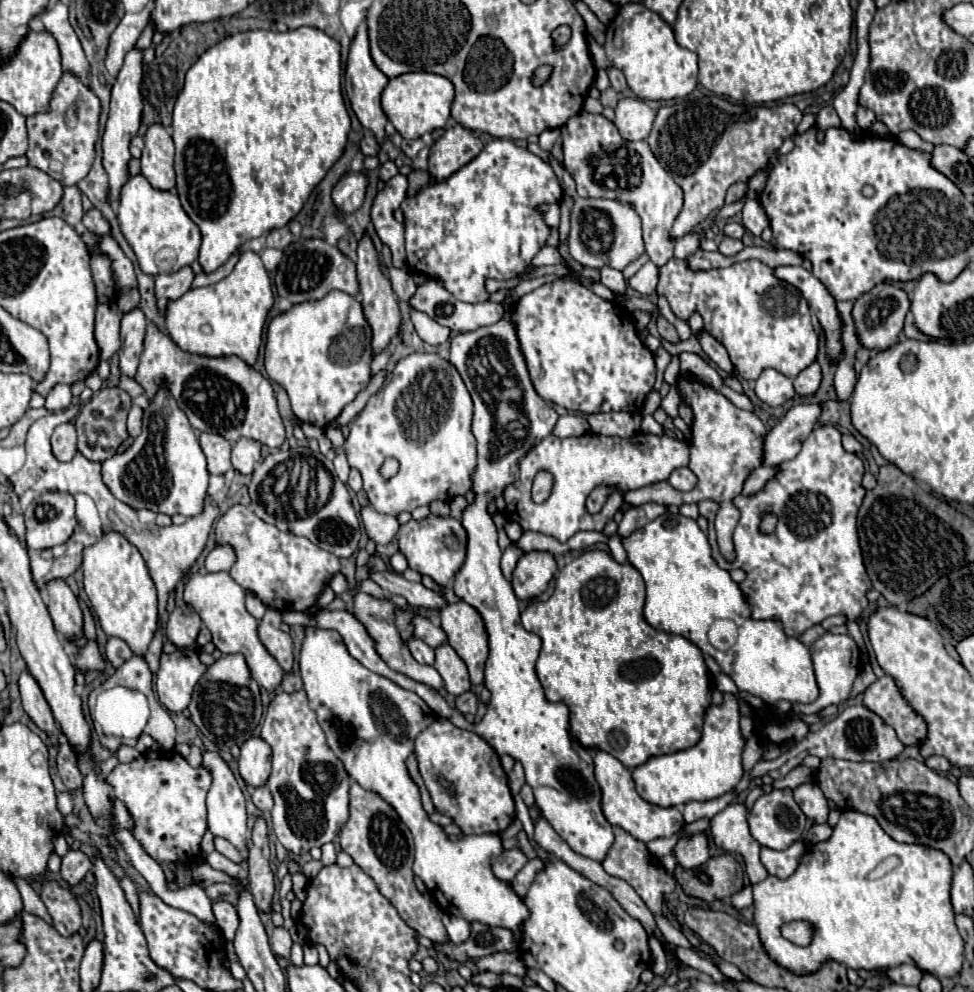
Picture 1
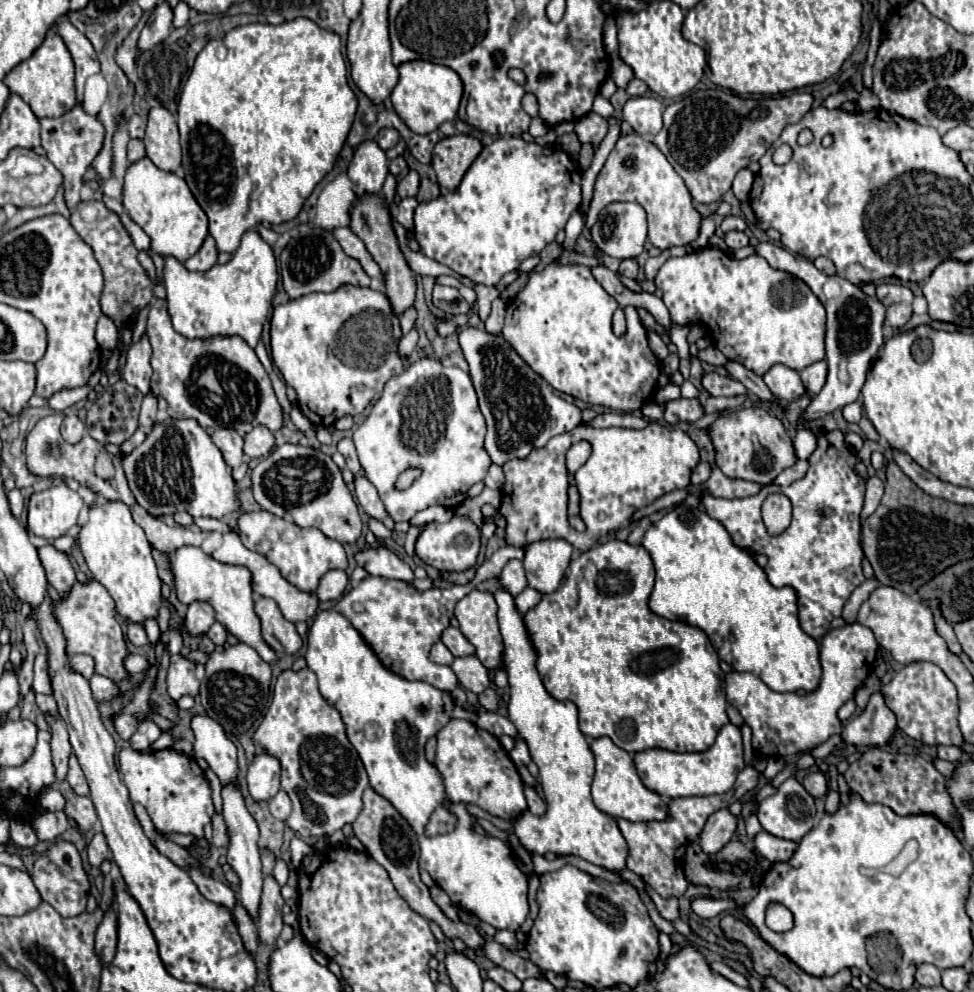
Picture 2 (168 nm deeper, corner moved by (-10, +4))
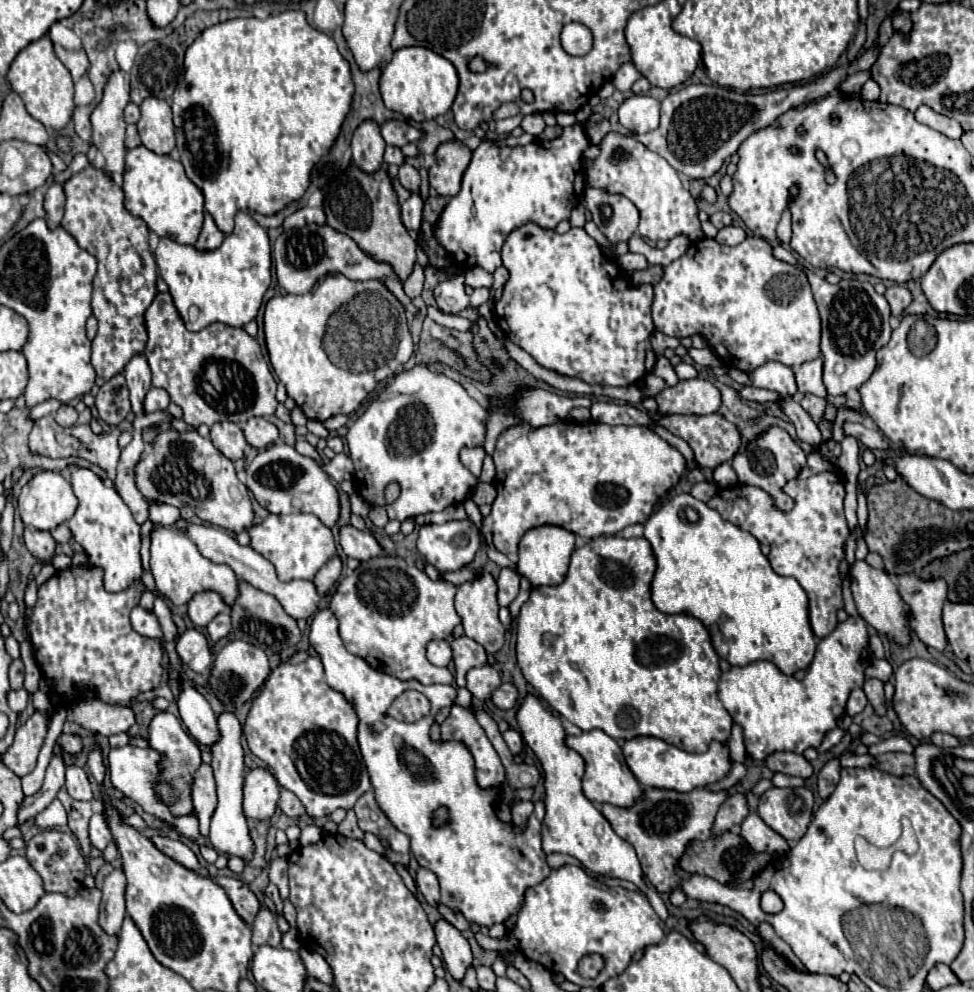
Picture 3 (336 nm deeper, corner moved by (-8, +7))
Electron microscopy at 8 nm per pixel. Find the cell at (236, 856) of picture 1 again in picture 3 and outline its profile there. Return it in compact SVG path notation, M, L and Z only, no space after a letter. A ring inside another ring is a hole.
M202 763L200 769L194 773L192 801L194 801L198 821L200 821L200 833L202 833L204 839L208 839L210 815L214 815L214 807L216 807L216 783L214 783L210 765Z

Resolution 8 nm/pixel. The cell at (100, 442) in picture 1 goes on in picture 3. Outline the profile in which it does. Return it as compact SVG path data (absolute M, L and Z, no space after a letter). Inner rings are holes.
M118 373L110 381L106 381L96 395L98 417L110 427L120 425L130 413L130 399L124 375Z

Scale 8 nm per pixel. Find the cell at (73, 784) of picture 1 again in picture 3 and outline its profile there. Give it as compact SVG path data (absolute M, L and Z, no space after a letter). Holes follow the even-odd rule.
M70 765L66 769L66 789L74 799L80 799L80 801L90 801L94 797L90 779L86 771L78 765Z

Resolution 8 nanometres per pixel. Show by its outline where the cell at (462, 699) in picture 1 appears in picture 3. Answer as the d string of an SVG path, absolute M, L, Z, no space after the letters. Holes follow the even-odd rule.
M502 683L498 689L494 689L492 703L500 709L510 709L516 703L516 697L518 697L516 687L512 683Z

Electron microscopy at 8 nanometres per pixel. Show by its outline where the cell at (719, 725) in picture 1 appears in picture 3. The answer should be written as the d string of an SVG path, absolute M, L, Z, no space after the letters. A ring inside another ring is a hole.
M634 737L624 743L622 751L630 771L642 785L656 789L672 789L678 793L686 793L696 787L714 785L720 779L724 779L732 767L728 745L718 741L710 743L706 753L688 753L656 737Z

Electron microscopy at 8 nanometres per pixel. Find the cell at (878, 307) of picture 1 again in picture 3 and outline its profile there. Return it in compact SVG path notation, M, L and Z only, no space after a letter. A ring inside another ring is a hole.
M892 285L892 287L888 287L886 293L884 293L884 297L888 299L894 317L900 317L902 311L912 303L910 291L908 291L906 287L902 287L902 285Z

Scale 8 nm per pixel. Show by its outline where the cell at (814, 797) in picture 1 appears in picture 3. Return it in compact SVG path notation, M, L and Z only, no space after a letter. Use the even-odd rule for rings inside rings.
M774 753L766 759L766 765L774 773L786 773L802 779L808 779L812 775L812 765L802 755L796 753Z

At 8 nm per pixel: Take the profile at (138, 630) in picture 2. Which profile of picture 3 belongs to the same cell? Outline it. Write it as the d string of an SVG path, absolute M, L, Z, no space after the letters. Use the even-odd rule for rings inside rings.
M134 607L132 609L132 629L144 637L152 637L152 639L160 639L162 631L158 631L158 619L154 613L144 611L142 607Z

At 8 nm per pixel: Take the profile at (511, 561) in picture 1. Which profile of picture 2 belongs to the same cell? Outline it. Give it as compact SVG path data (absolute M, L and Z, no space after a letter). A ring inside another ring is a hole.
M512 560L504 566L504 570L498 576L500 588L506 590L512 596L518 596L524 588L526 588L526 574L524 574L524 566L520 560Z

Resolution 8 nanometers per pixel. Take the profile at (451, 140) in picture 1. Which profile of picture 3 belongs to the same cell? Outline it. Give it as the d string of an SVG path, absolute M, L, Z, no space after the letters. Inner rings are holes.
M446 141L436 149L436 161L430 167L430 185L442 197L452 197L460 191L462 173L472 159L472 151L460 141Z

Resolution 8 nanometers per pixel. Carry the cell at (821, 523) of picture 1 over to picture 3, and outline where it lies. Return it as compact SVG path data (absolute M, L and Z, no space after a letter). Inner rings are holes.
M822 471L808 479L790 479L784 491L794 499L794 509L782 513L772 507L766 491L752 485L736 485L720 489L708 505L716 509L722 519L752 533L762 545L770 547L768 561L774 573L794 577L808 593L808 617L818 639L830 635L838 625L836 611L844 607L840 561L844 559L844 543L850 535L844 517L844 481L836 471Z

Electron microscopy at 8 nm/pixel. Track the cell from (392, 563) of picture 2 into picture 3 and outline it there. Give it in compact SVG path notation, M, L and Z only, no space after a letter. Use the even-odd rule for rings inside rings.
M352 525L340 529L340 545L348 557L358 559L358 561L366 561L366 559L374 559L378 555L386 555L384 547L374 539L372 533L358 531Z

